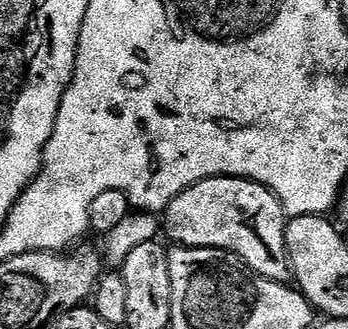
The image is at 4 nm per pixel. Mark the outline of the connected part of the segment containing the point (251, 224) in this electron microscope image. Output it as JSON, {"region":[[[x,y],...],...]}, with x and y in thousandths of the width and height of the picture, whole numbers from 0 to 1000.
{"region":[[[606,538],[506,599],[466,650],[471,696],[509,748],[635,757],[693,781],[741,836],[819,860],[842,851],[828,784],[828,672],[790,587],[707,538]]]}

